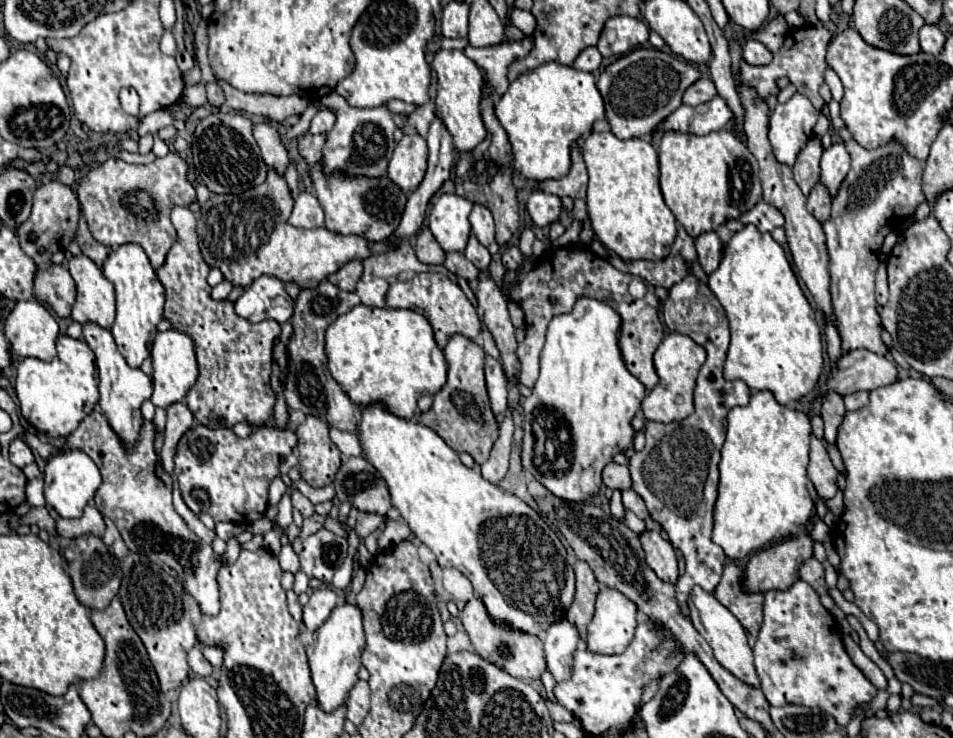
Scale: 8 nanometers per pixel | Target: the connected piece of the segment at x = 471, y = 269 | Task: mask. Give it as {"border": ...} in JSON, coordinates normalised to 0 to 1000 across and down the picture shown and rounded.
{"border":[[[472,343],[472,346],[468,346],[466,359],[468,359],[468,364],[470,364],[472,370],[476,370],[476,373],[481,373],[481,375],[487,375],[489,381],[497,381],[497,378],[504,375],[504,367],[502,367],[487,346],[483,346],[483,343],[478,343],[478,346]]]}

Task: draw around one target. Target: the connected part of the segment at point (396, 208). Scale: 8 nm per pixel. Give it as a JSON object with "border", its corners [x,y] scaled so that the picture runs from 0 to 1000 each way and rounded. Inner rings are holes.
{"border":[[[321,180],[315,188],[315,210],[325,224],[325,240],[334,262],[334,272],[342,289],[342,310],[359,318],[378,318],[386,327],[403,327],[418,308],[426,264],[405,240],[405,243],[367,243],[361,237],[338,237],[334,218],[338,213],[338,194],[342,183]]]}

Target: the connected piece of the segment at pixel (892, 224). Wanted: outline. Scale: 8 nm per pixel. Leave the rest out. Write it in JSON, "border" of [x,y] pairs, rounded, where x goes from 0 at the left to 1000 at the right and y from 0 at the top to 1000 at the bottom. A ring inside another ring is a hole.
{"border":[[[890,191],[888,202],[894,213],[894,229],[884,245],[879,262],[873,270],[873,291],[869,299],[863,302],[865,318],[867,318],[867,337],[871,346],[871,400],[873,400],[873,419],[879,438],[879,451],[884,459],[884,478],[888,481],[894,473],[911,473],[919,476],[921,481],[930,481],[932,470],[928,467],[923,451],[923,430],[919,424],[919,402],[917,402],[917,370],[921,364],[921,340],[925,335],[928,321],[938,313],[946,297],[953,291],[959,291],[963,275],[970,272],[967,262],[967,232],[970,218],[963,218],[955,213],[949,199],[942,199],[942,194],[936,194],[934,199],[923,199],[917,205],[909,205],[907,199],[900,199],[900,194]]]}

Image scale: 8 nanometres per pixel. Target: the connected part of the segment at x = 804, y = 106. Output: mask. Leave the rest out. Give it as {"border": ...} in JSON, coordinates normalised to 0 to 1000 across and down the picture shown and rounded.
{"border":[[[833,126],[833,131],[825,140],[816,140],[808,153],[806,188],[810,194],[812,213],[823,224],[833,224],[837,205],[852,186],[852,172],[858,164],[858,150],[852,140]]]}

